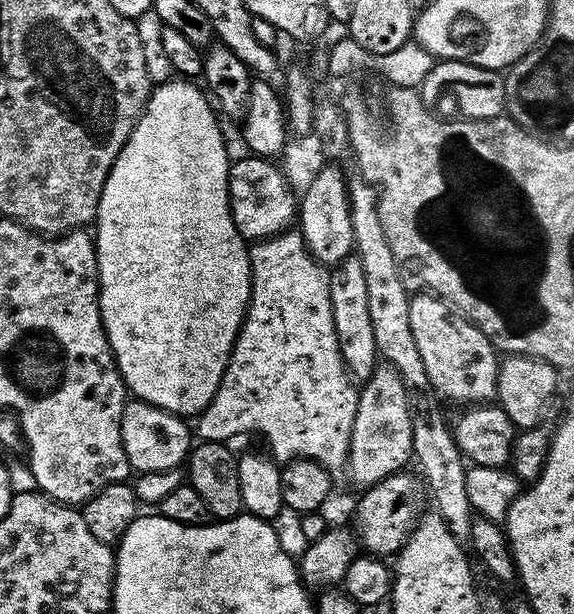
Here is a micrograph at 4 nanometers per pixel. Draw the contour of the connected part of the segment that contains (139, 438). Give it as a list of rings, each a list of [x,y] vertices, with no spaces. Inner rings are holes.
[[[137,398],[131,399],[122,411],[120,426],[124,454],[131,469],[138,474],[177,469],[181,460],[183,463],[189,457],[192,447],[192,428],[186,424],[189,423],[173,412],[165,412],[163,408],[157,408]]]

